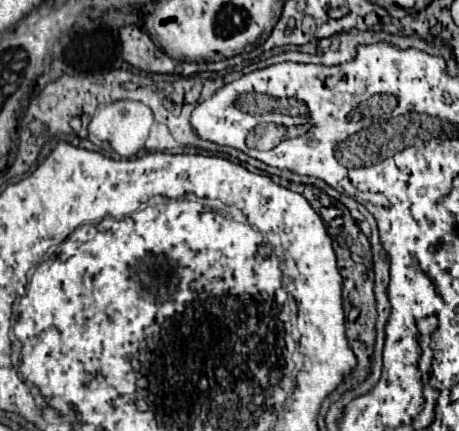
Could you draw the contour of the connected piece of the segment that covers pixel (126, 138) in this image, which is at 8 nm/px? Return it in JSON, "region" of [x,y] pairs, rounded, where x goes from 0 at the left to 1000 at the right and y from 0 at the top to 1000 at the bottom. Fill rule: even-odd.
{"region":[[[259,232],[259,237],[242,237],[242,241],[220,246],[216,260],[198,274],[190,297],[194,297],[198,320],[237,325],[255,357],[264,357],[272,367],[285,367],[316,339],[316,320],[325,316],[329,292],[333,292],[333,265],[329,265],[329,255],[316,255],[312,237]]]}

